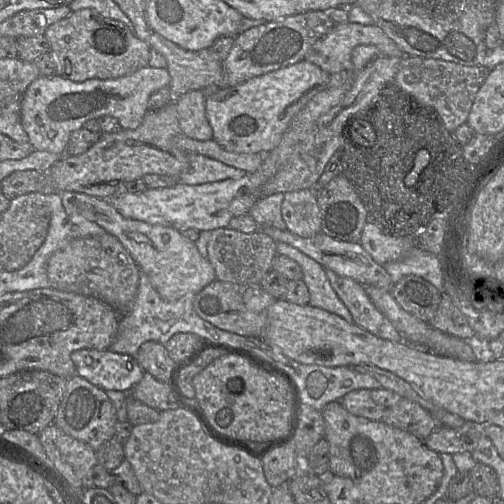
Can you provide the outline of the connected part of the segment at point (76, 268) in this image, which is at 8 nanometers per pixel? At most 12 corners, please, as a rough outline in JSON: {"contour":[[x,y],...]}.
{"contour":[[112,234],[72,240],[47,262],[50,287],[120,315],[141,271]]}

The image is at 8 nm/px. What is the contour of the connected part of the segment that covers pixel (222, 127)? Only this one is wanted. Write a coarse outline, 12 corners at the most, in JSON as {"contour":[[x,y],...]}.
{"contour":[[306,60],[206,91],[213,140],[268,153],[329,85]]}

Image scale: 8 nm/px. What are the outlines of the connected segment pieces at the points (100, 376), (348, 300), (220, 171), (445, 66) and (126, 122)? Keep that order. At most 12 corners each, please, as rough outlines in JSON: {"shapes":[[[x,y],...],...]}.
{"shapes":[[[79,349],[76,374],[104,391],[130,392],[144,374],[134,357]],[[326,270],[353,322],[392,342],[403,341],[374,306],[365,286]],[[198,153],[178,182],[200,185],[247,172]],[[403,56],[394,81],[436,109],[467,122],[490,69]],[[167,68],[114,79],[39,76],[21,120],[33,150],[66,156],[91,119],[140,126]]]}

